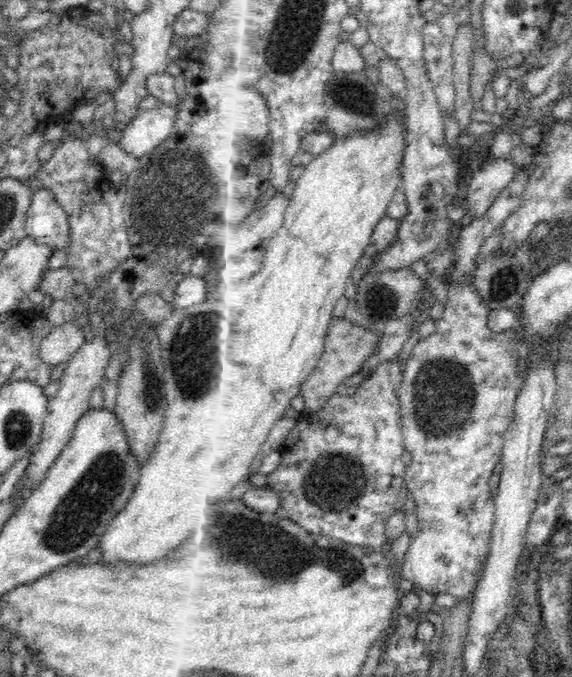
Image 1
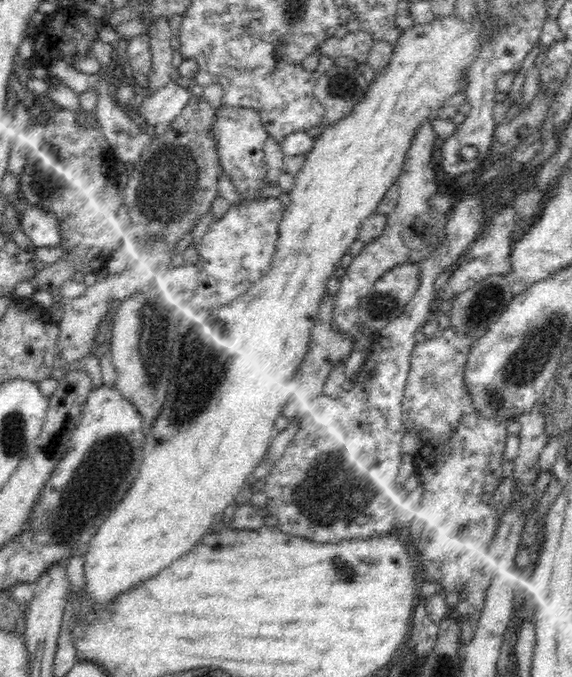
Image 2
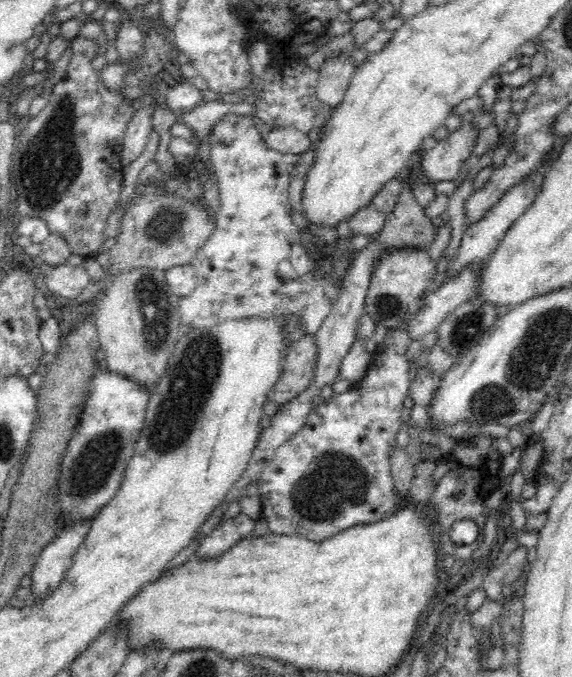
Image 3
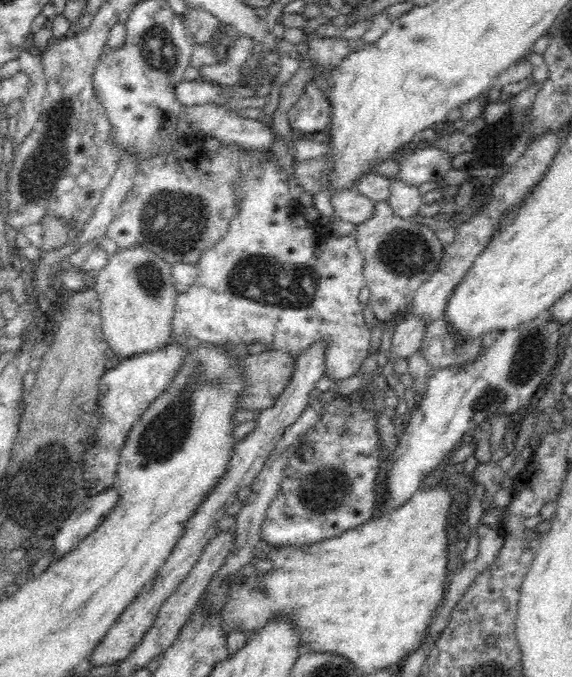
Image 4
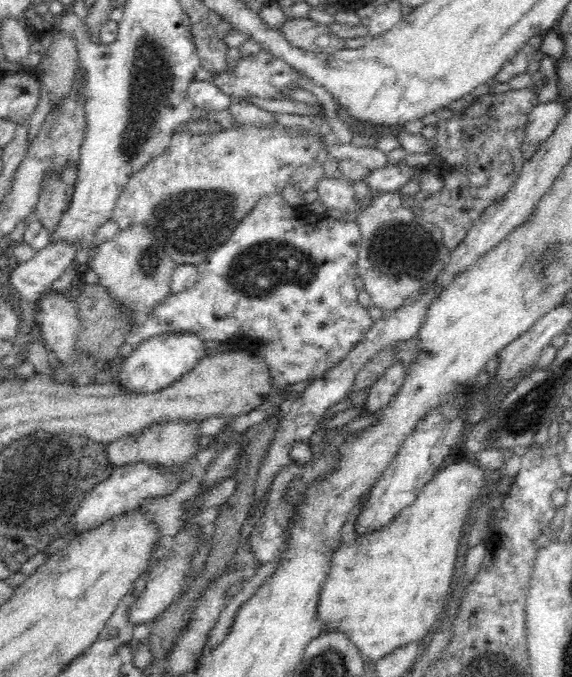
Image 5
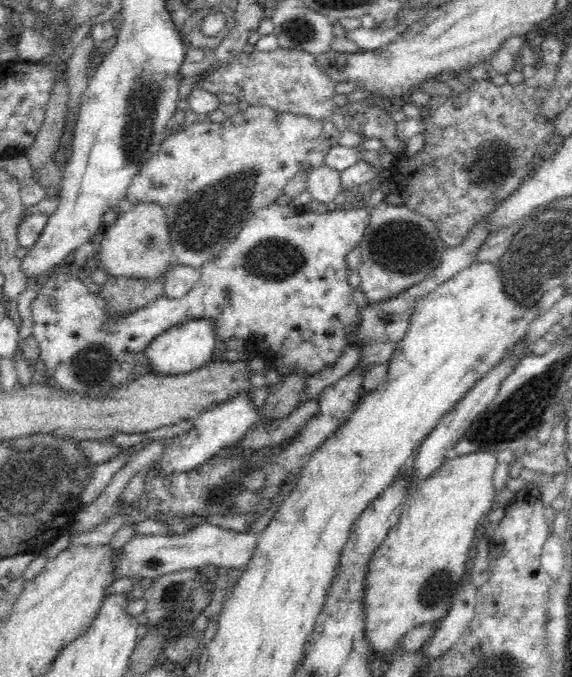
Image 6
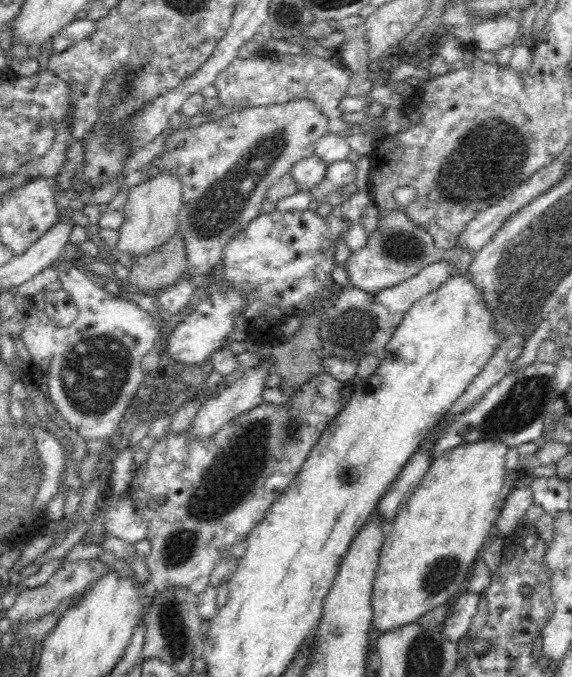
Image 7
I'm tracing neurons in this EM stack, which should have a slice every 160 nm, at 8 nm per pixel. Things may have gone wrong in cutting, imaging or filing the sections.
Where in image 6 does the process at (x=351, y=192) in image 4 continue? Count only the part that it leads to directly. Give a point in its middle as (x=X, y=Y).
(x=323, y=183)

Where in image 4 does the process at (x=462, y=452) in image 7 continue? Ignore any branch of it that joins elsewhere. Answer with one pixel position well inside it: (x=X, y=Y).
(x=371, y=595)

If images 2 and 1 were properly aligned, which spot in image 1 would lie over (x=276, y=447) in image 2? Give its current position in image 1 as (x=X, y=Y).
(x=274, y=439)

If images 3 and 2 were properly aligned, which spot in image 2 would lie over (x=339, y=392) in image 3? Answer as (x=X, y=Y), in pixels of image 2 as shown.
(x=336, y=389)

